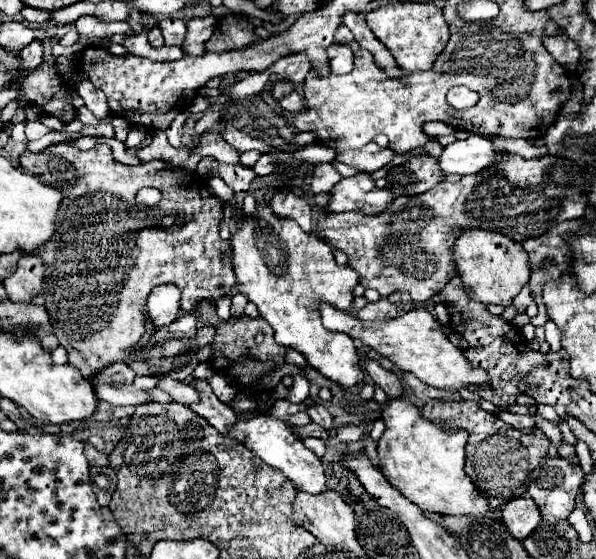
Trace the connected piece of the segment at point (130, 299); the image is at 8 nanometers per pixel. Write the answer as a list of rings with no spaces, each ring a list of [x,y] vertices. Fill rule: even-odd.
[[[68,143],[50,145],[42,153],[24,151],[20,155],[20,165],[40,181],[52,183],[64,197],[56,217],[56,233],[52,235],[52,241],[38,249],[46,267],[42,295],[54,333],[68,351],[68,363],[86,379],[110,363],[126,361],[132,349],[140,349],[148,343],[154,325],[150,325],[146,317],[146,297],[156,285],[174,283],[182,291],[180,307],[184,311],[192,311],[200,299],[216,303],[234,287],[236,277],[228,259],[230,244],[218,235],[222,201],[206,187],[206,179],[200,175],[172,171],[172,165],[164,159],[124,165],[112,157],[108,145],[100,143],[90,151],[74,149]],[[142,187],[156,187],[162,191],[158,207],[136,207],[134,195]]]

